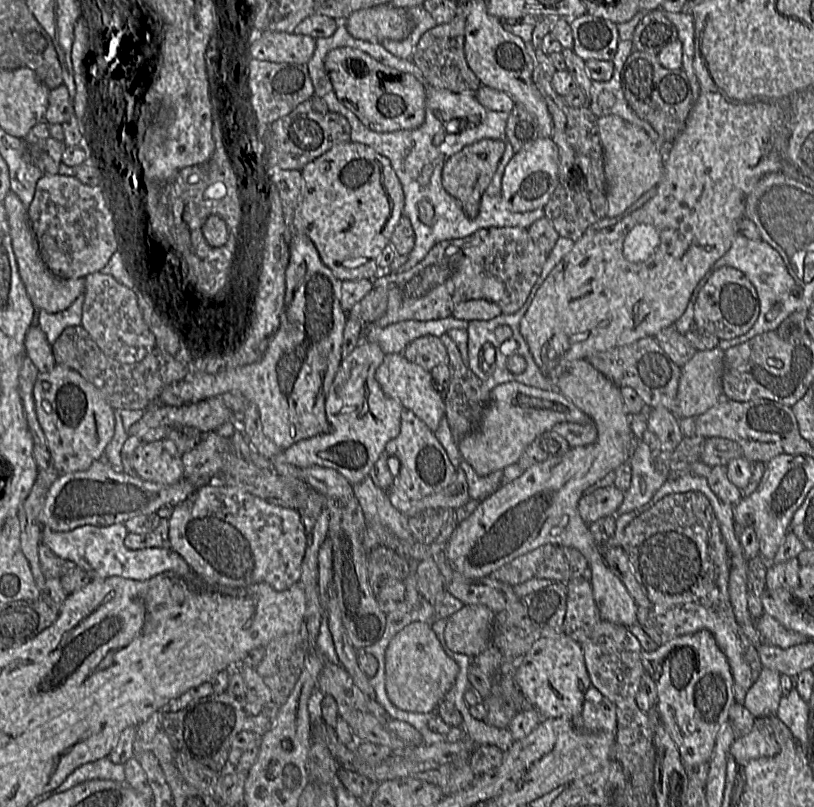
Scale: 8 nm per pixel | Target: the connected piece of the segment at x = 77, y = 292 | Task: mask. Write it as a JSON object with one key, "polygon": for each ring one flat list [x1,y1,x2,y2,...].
{"polygon":[[10,191,6,195,3,204,6,210,12,248,16,258,18,272,34,307,49,313,59,313,67,309,84,293,84,278,64,279,54,275,42,259,40,245,32,229,27,209,19,197]]}

